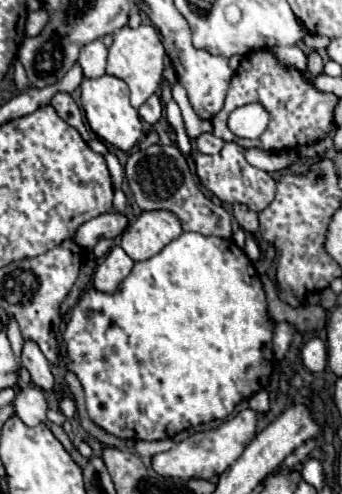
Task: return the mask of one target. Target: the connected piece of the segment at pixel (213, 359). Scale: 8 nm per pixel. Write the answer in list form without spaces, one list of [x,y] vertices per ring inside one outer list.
[[[183,232],[179,238],[169,242],[153,258],[135,262],[131,274],[119,284],[119,288],[113,294],[99,292],[95,288],[87,290],[79,298],[77,306],[73,308],[73,312],[65,324],[65,330],[61,334],[61,340],[65,346],[65,364],[71,372],[75,372],[75,376],[79,378],[79,382],[85,390],[89,418],[97,426],[101,426],[105,432],[109,432],[117,438],[123,438],[123,440],[127,440],[127,438],[131,438],[131,440],[167,440],[187,428],[195,428],[199,424],[205,424],[211,420],[221,420],[221,418],[229,416],[241,400],[247,400],[249,396],[267,388],[271,372],[273,372],[271,338],[273,338],[273,322],[267,314],[265,290],[263,290],[259,274],[255,272],[247,254],[233,240],[223,240],[217,236],[203,236],[197,232]]]

